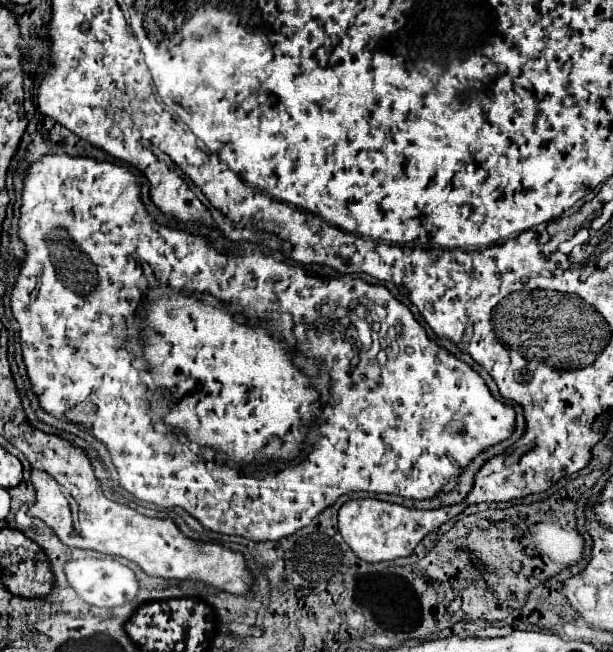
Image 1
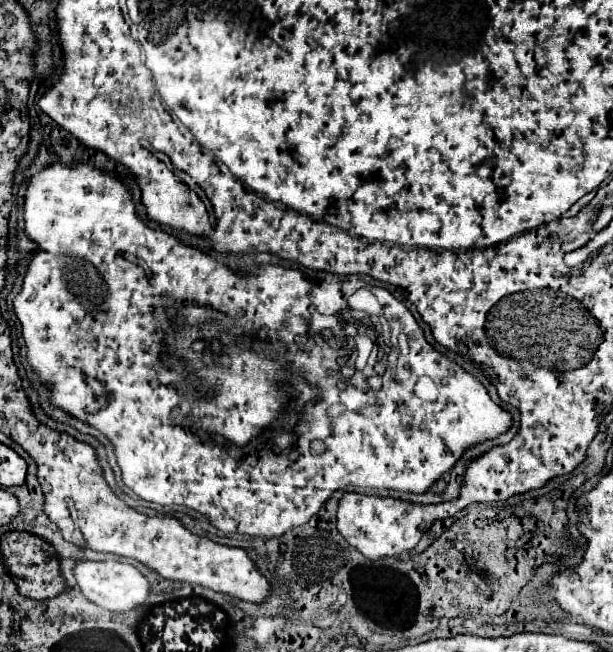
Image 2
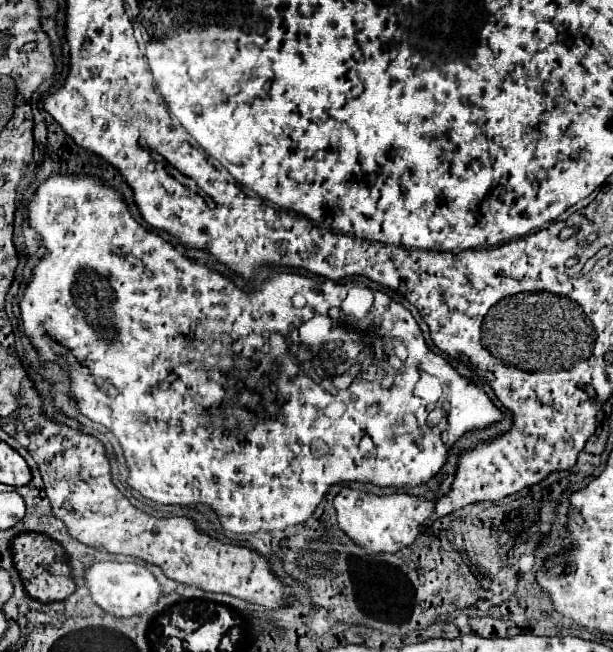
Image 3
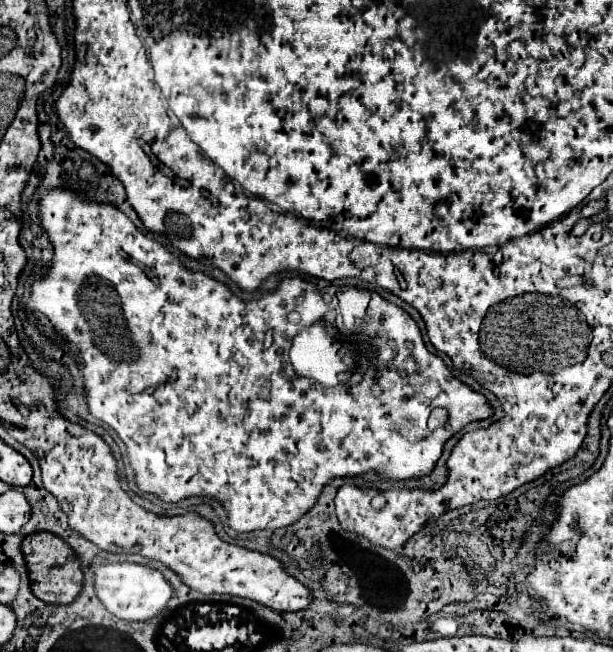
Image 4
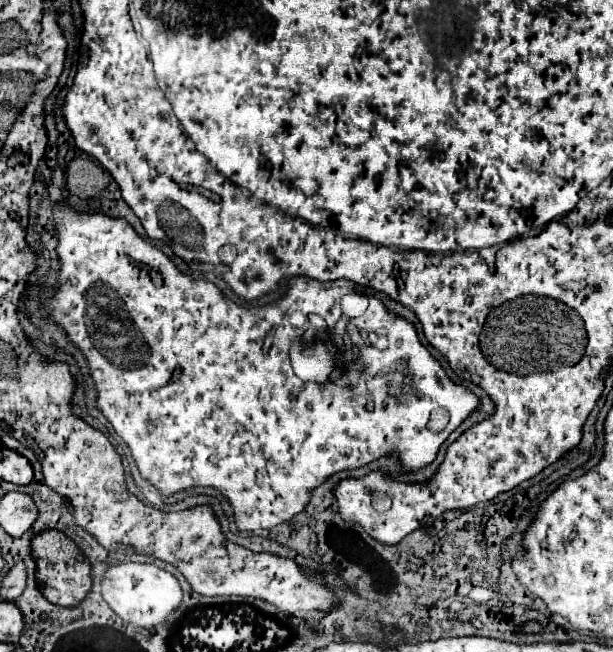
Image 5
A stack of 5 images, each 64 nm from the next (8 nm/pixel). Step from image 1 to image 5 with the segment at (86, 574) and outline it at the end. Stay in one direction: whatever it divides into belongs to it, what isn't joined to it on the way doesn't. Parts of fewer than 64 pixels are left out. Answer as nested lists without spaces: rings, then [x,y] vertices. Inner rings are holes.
[[[122,562],[106,572],[102,582],[102,596],[124,622],[150,630],[162,624],[168,614],[176,612],[182,606],[184,592],[176,576],[154,564]]]

